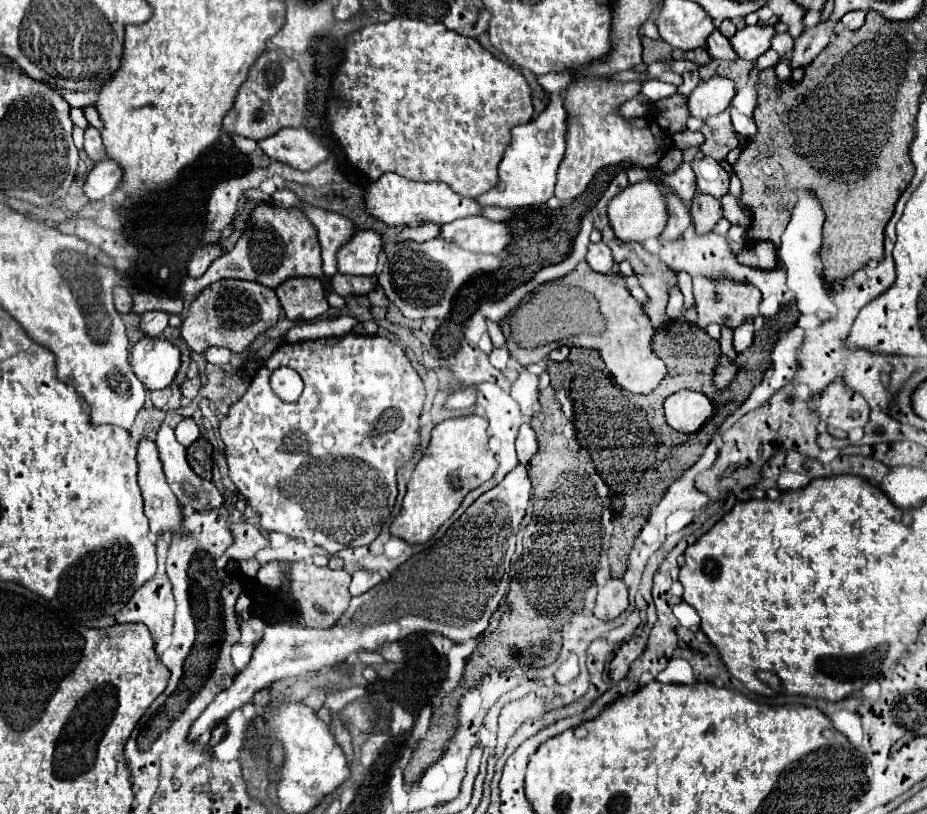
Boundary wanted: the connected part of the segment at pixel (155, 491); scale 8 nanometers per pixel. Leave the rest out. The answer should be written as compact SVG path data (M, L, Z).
M142 438L138 444L138 484L144 496L144 514L148 516L149 529L154 534L164 530L178 530L180 504L166 484L162 464L158 460L158 448L152 440Z

